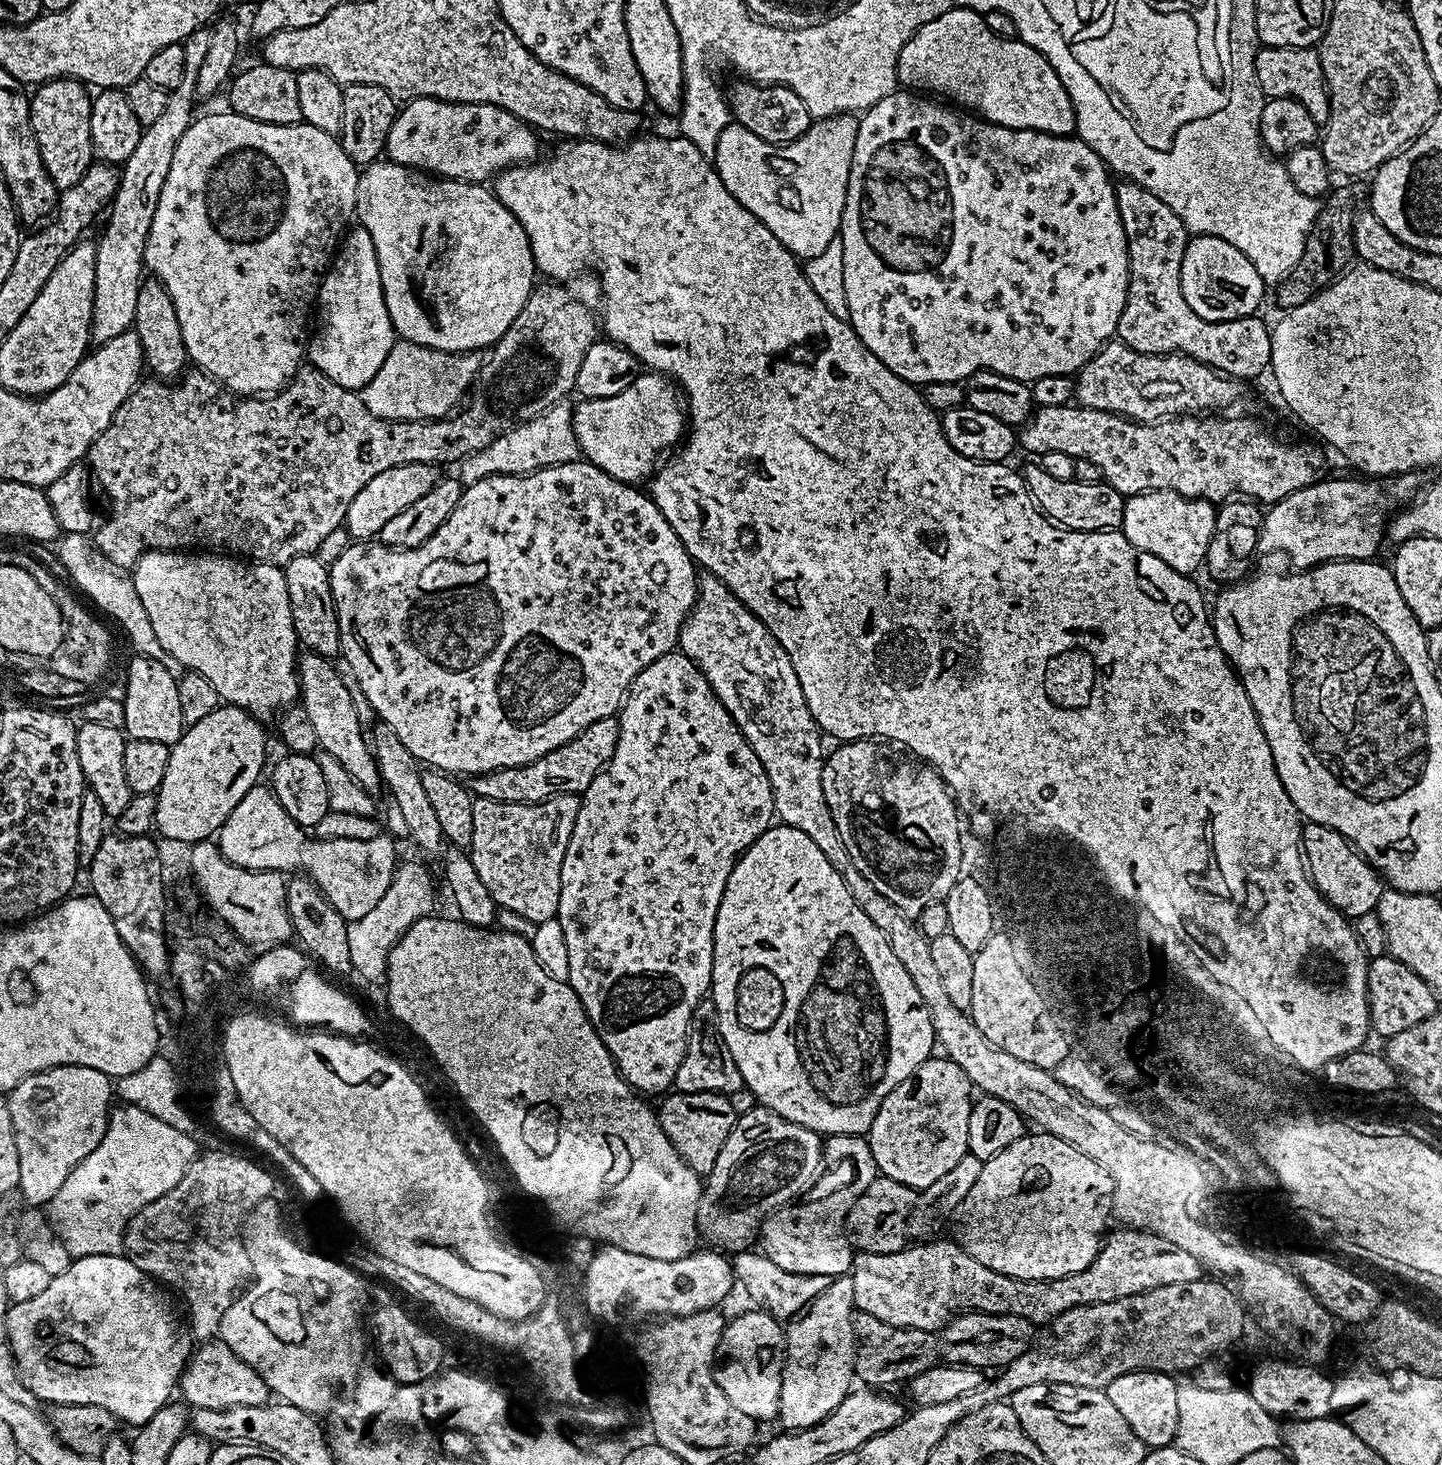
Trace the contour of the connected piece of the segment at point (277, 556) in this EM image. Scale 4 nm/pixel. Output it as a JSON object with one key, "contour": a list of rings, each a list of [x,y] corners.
{"contour":[[[556,282],[540,283],[533,287],[532,293],[526,298],[526,306],[522,306],[522,310],[518,314],[518,318],[514,318],[510,330],[506,330],[506,334],[502,334],[500,341],[492,345],[490,351],[483,357],[480,371],[472,381],[472,387],[467,393],[462,407],[455,414],[449,414],[438,420],[383,420],[378,418],[374,414],[370,414],[370,410],[366,410],[363,395],[357,394],[351,388],[338,386],[338,382],[330,382],[330,378],[326,378],[326,374],[322,374],[311,366],[300,367],[295,376],[287,381],[279,392],[265,395],[263,398],[237,396],[236,393],[228,391],[224,385],[213,380],[208,373],[199,370],[185,371],[179,377],[178,383],[165,382],[155,378],[148,378],[148,381],[145,379],[143,382],[137,383],[131,394],[122,402],[122,406],[118,406],[118,410],[114,410],[114,418],[110,418],[110,424],[106,426],[106,430],[102,430],[102,434],[98,434],[98,438],[94,438],[86,457],[91,479],[95,483],[96,480],[100,483],[100,488],[104,491],[105,498],[108,499],[108,517],[101,524],[99,521],[94,532],[96,549],[115,568],[121,570],[135,568],[140,557],[150,551],[211,550],[216,554],[227,554],[243,558],[248,562],[277,566],[289,564],[291,560],[299,556],[319,553],[320,544],[326,543],[336,531],[341,531],[346,510],[350,506],[350,502],[354,502],[354,494],[358,494],[358,490],[362,490],[362,486],[366,486],[366,482],[370,482],[370,478],[382,474],[382,470],[390,470],[394,466],[406,466],[410,462],[426,462],[437,466],[463,462],[474,453],[481,452],[486,446],[490,446],[490,442],[494,442],[504,433],[512,431],[516,425],[525,424],[527,420],[541,416],[547,408],[553,408],[556,404],[561,403],[565,399],[564,395],[575,389],[578,365],[582,362],[586,350],[590,350],[590,346],[598,338],[598,320],[597,317],[596,320],[592,317],[592,312],[586,305],[579,304],[564,289],[567,287]]]}

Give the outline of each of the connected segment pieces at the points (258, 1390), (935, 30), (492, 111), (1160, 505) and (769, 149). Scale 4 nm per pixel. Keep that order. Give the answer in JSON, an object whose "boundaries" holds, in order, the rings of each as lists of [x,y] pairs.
{"boundaries":[[[[218,1338],[201,1343],[193,1351],[188,1365],[180,1375],[178,1392],[185,1396],[183,1399],[193,1409],[258,1406],[270,1400],[270,1389],[259,1371],[238,1358],[238,1354],[234,1354],[234,1350],[230,1350],[230,1346]]],[[[955,8],[919,28],[910,42],[902,46],[902,54],[898,54],[896,79],[913,93],[943,98],[961,109],[971,110],[991,124],[1049,132],[1055,136],[1070,136],[1076,131],[1076,115],[1070,94],[1066,94],[1066,86],[1062,86],[1054,66],[1050,66],[1044,55],[1025,40],[994,34],[994,30],[986,26],[983,15],[969,8]]],[[[418,98],[407,101],[397,111],[394,122],[390,126],[386,156],[396,164],[427,172],[437,178],[488,182],[507,168],[528,166],[537,159],[536,144],[532,140],[524,140],[524,132],[526,126],[523,122],[517,116],[511,116],[509,112],[503,112],[498,106],[451,104],[445,100]]],[[[1143,492],[1125,499],[1120,528],[1137,553],[1154,554],[1170,570],[1192,576],[1204,568],[1206,550],[1210,550],[1210,538],[1214,534],[1216,509],[1217,505],[1210,500],[1191,500],[1177,492]]],[[[852,114],[816,118],[806,134],[796,140],[791,140],[789,144],[771,144],[741,124],[730,122],[720,131],[714,167],[732,197],[743,208],[750,210],[750,214],[758,217],[783,248],[790,249],[793,256],[805,262],[821,254],[840,231],[859,125],[859,119]]]]}

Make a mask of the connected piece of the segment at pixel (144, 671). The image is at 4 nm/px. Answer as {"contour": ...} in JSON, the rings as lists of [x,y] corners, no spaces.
{"contour":[[[139,654],[131,657],[128,664],[128,681],[124,684],[122,701],[125,710],[123,731],[133,740],[162,742],[169,746],[180,741],[185,730],[181,701],[178,699],[177,677],[161,666],[154,658]]]}

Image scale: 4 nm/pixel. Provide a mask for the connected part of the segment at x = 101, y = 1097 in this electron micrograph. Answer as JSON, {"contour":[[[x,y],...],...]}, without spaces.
{"contour":[[[58,1066],[44,1072],[27,1076],[20,1085],[7,1093],[10,1106],[10,1122],[14,1122],[14,1142],[18,1146],[18,1170],[20,1171],[19,1195],[25,1196],[29,1204],[51,1205],[62,1182],[70,1178],[70,1170],[102,1142],[108,1129],[108,1117],[113,1111],[114,1084],[102,1070],[90,1070],[90,1066]]]}

